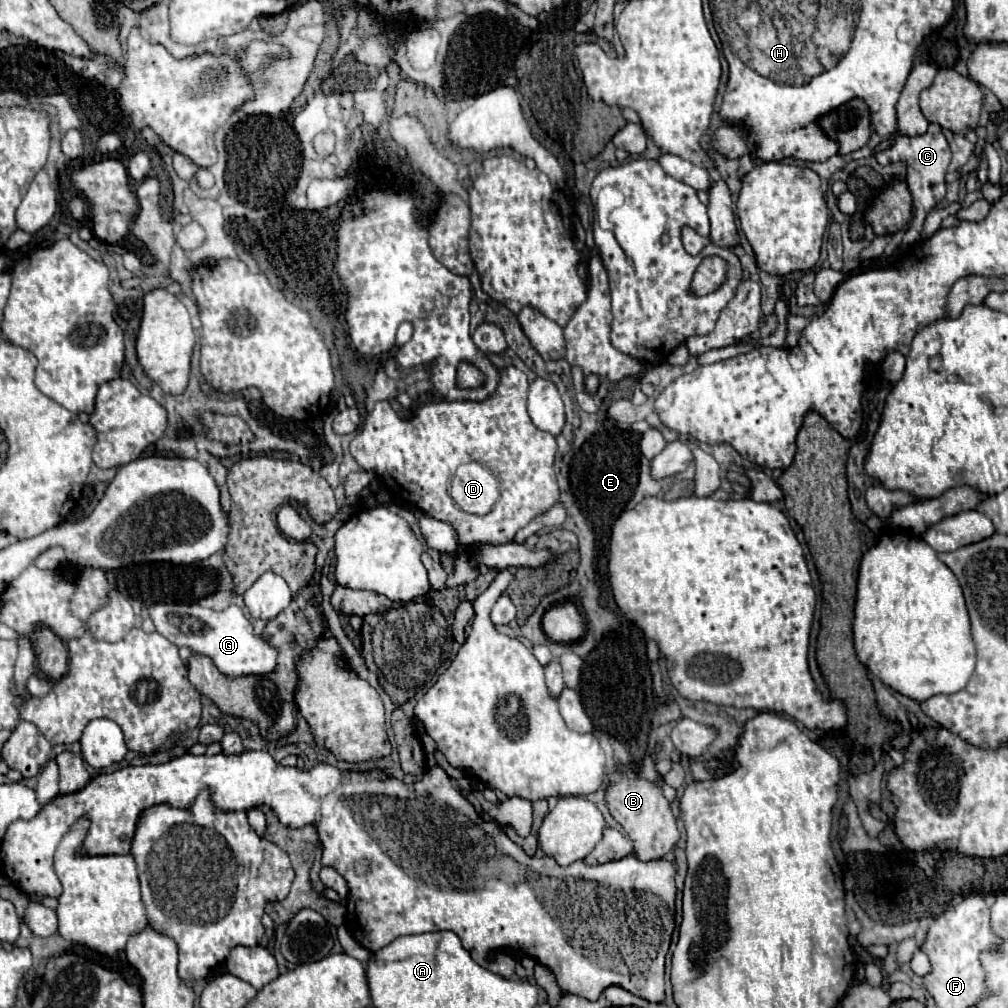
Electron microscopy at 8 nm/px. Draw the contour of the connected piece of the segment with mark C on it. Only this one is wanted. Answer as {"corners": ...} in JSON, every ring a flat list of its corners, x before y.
{"corners":[[931,123,929,131,925,135,917,135,917,137,909,137,909,135,895,135,895,141,889,149,877,151,877,161,881,165,889,165,889,163,897,163,897,161,905,161,907,163,907,181,909,181,909,189,913,195,913,205,915,205,915,217,909,223,909,229,903,235,903,247,911,247,915,243,921,241,921,227,923,221,927,217,927,213,931,209,935,209,935,205,945,197,945,173,951,161,951,151,947,145,947,139,941,131,939,125]]}

